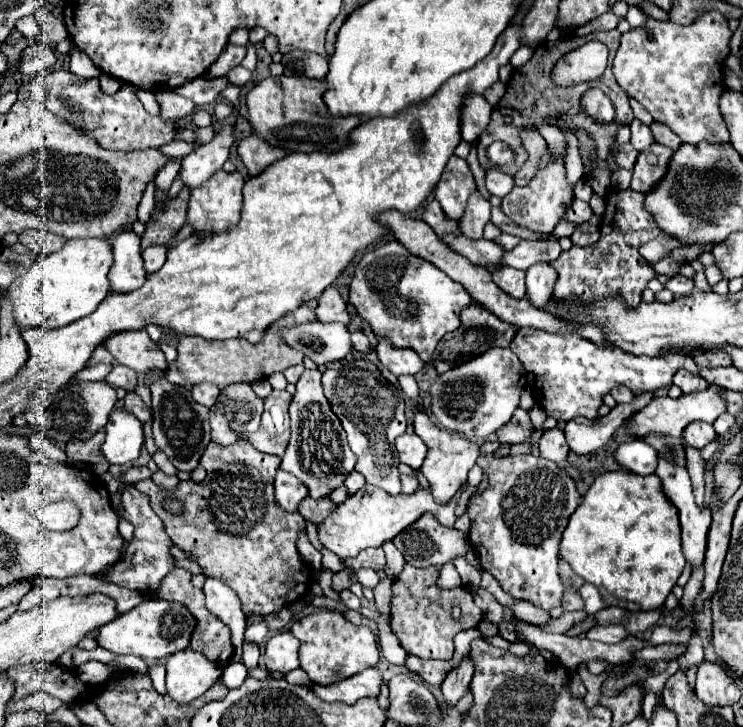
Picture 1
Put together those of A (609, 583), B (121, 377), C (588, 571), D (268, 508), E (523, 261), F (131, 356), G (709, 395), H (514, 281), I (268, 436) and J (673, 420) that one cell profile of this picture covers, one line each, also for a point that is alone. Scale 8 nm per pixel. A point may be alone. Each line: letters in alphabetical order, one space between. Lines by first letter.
A C
B
D
E
F
G J
H
I

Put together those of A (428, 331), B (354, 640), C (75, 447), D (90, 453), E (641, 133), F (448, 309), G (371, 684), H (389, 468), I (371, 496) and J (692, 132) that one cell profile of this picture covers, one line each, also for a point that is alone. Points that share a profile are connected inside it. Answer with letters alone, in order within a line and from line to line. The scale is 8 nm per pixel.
A F
B
C D
E
G
H
I
J

